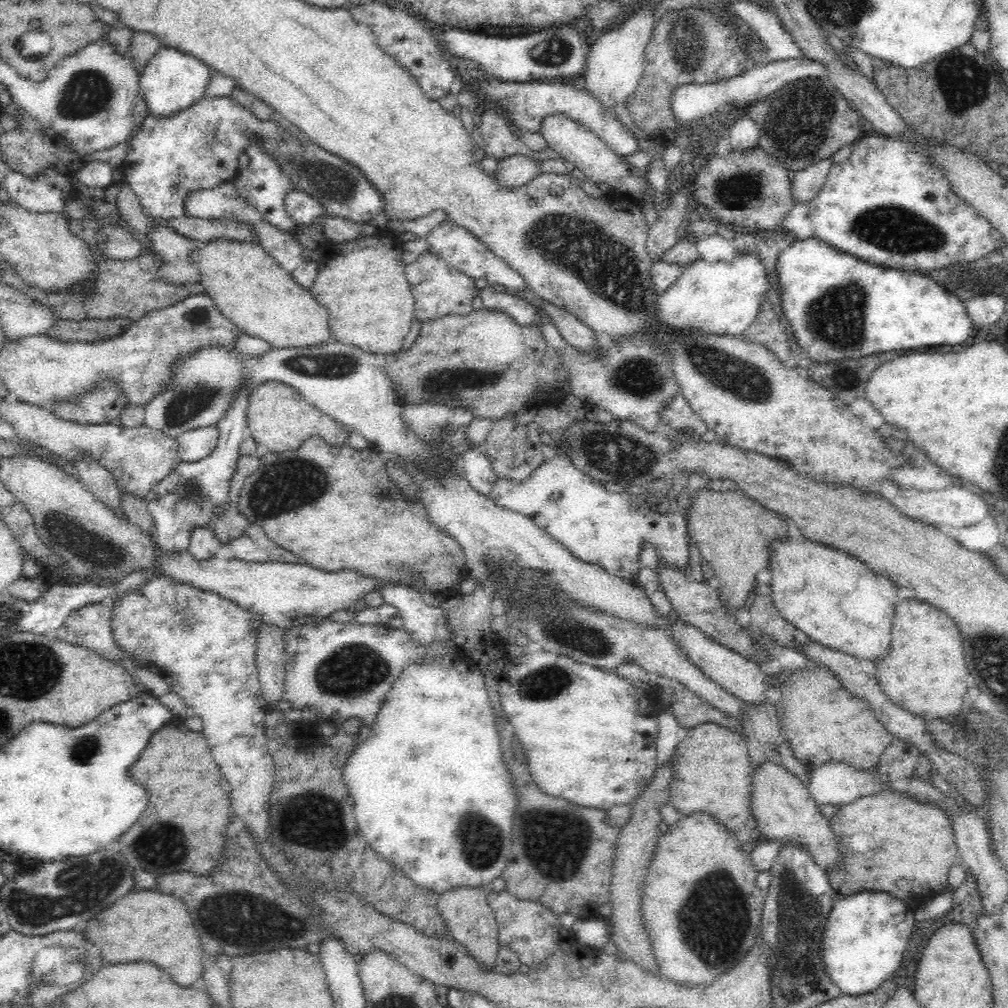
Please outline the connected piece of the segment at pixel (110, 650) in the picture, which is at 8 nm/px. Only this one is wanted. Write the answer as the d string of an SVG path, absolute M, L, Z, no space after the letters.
M90 603L72 612L65 626L73 634L73 642L84 648L96 651L102 657L118 661L128 654L114 643L110 633L113 610L101 603Z

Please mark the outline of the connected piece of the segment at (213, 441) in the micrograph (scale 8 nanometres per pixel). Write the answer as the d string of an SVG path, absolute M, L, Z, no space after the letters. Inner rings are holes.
M214 426L195 428L183 432L178 438L178 452L182 462L202 460L216 448L219 428Z

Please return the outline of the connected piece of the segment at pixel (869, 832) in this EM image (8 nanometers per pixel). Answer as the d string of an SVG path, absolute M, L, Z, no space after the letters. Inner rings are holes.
M882 789L873 795L857 798L854 802L838 805L836 816L830 818L832 833L838 839L840 853L844 855L844 864L827 872L834 891L841 897L862 889L881 891L892 897L907 901L929 895L934 891L944 890L948 885L948 871L955 858L959 857L955 846L954 830L949 816L934 805L924 803L900 795L896 791Z

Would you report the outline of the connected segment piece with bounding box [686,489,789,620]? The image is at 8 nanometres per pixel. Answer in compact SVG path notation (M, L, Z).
M698 490L691 502L687 534L698 543L701 560L714 569L718 601L736 620L736 614L752 594L756 575L769 566L771 544L789 537L787 520L738 490L732 493Z

